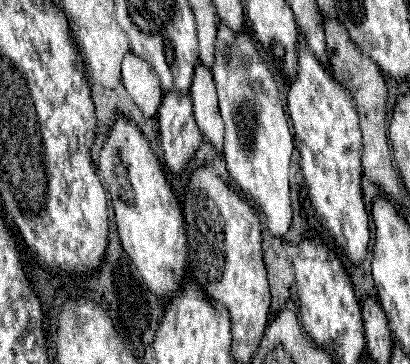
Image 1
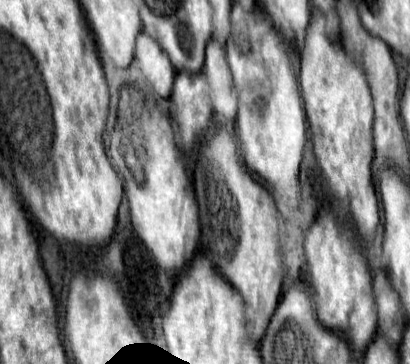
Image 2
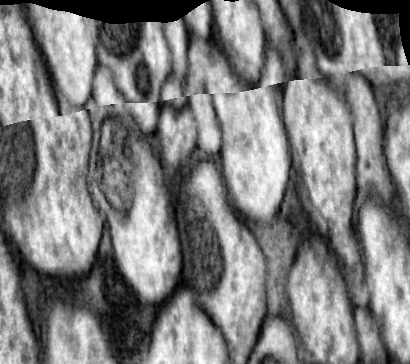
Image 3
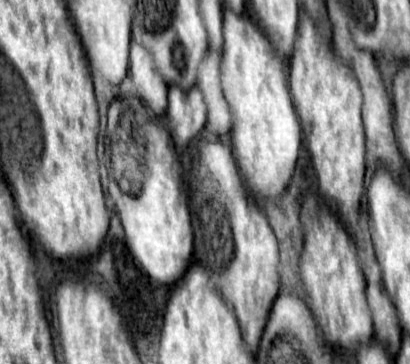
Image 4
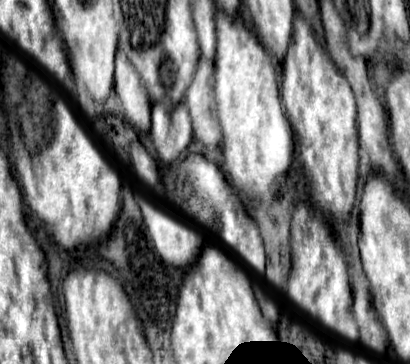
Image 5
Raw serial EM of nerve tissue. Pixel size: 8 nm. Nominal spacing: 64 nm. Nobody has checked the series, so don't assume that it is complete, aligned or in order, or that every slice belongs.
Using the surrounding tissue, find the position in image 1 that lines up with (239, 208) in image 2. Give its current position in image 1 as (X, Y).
(229, 227)

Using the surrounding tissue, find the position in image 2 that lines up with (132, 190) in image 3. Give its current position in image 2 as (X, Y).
(150, 154)

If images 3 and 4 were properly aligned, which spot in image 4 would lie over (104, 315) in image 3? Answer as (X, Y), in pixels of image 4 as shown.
(115, 299)

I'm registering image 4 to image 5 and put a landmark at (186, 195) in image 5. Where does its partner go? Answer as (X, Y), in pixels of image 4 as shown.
(202, 176)

